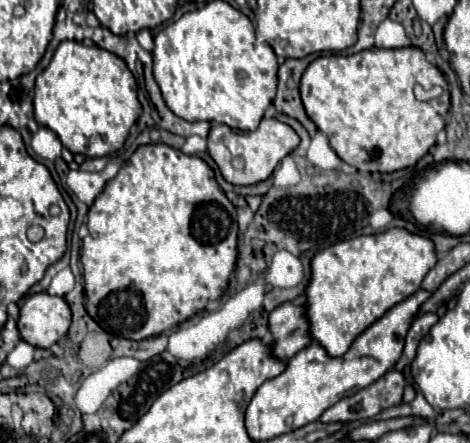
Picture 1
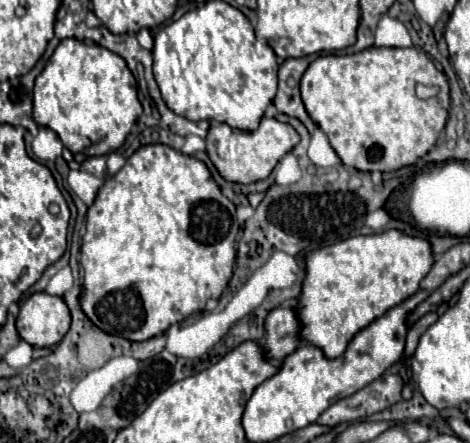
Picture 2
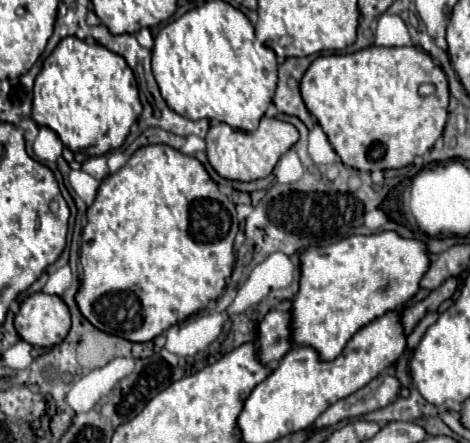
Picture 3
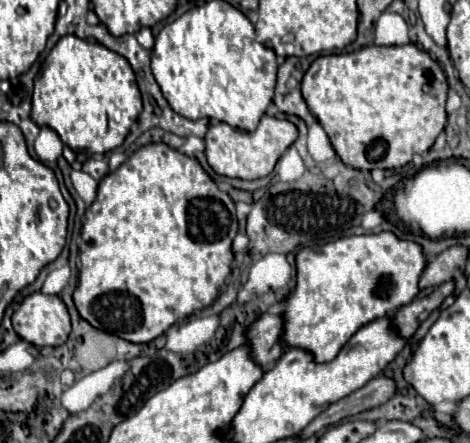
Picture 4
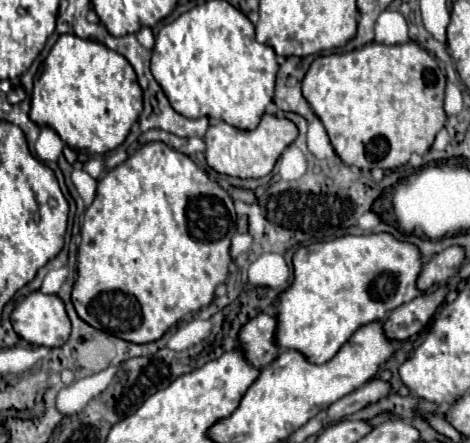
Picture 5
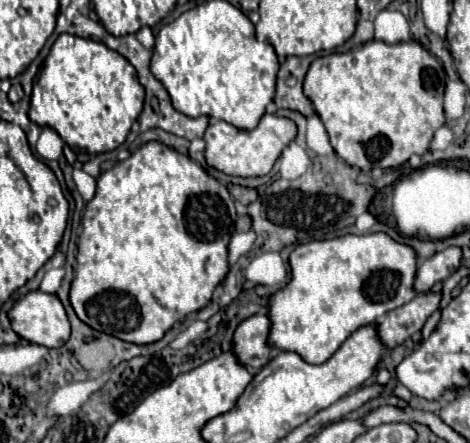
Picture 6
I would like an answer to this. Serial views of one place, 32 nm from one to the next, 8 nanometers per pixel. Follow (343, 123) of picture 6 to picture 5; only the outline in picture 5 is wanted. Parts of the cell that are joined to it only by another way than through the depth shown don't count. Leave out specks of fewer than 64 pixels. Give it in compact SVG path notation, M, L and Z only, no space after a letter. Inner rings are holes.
M412 40L394 46L370 42L346 54L318 56L310 64L310 70L302 80L304 98L312 104L314 114L322 120L336 154L348 166L356 166L360 170L372 170L372 168L390 170L406 164L412 152L420 156L426 154L438 130L444 128L446 124L444 88L446 88L446 76L438 66L436 58L432 58L424 48L420 48Z

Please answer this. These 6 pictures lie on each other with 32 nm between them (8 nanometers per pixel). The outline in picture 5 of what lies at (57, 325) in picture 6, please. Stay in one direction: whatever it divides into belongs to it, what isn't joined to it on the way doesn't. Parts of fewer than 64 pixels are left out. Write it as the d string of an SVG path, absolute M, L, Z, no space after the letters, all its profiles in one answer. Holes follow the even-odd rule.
M40 290L16 304L10 320L14 332L36 346L58 348L70 336L70 320L62 300Z

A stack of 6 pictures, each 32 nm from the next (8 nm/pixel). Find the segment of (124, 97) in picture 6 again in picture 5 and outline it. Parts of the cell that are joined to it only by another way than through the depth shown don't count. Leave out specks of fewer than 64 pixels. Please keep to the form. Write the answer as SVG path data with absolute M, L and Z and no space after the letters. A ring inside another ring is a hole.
M62 34L58 42L52 46L48 58L44 60L42 72L34 80L30 120L36 122L38 126L48 126L56 130L58 136L64 140L64 144L68 144L70 148L86 150L90 154L106 154L118 148L126 140L140 112L142 112L142 88L136 80L134 68L124 56L94 40Z

